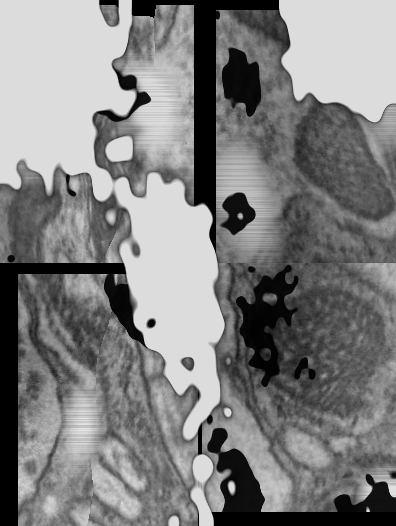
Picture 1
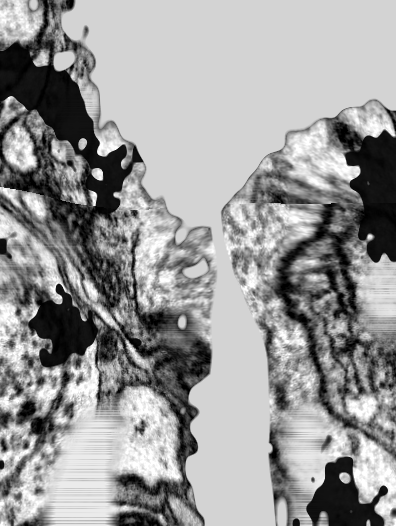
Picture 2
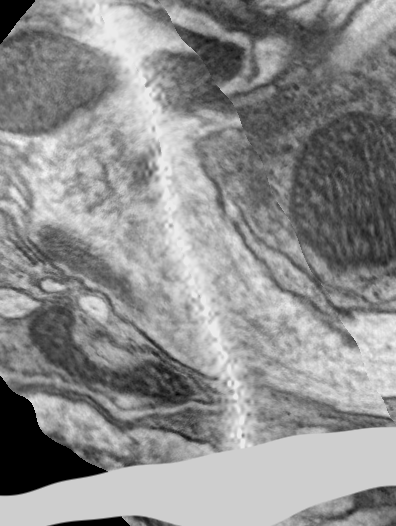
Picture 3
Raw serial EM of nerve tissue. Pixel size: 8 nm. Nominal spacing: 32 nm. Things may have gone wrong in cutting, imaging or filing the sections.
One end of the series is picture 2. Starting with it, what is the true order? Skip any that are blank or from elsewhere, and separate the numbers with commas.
2, 3, 1

